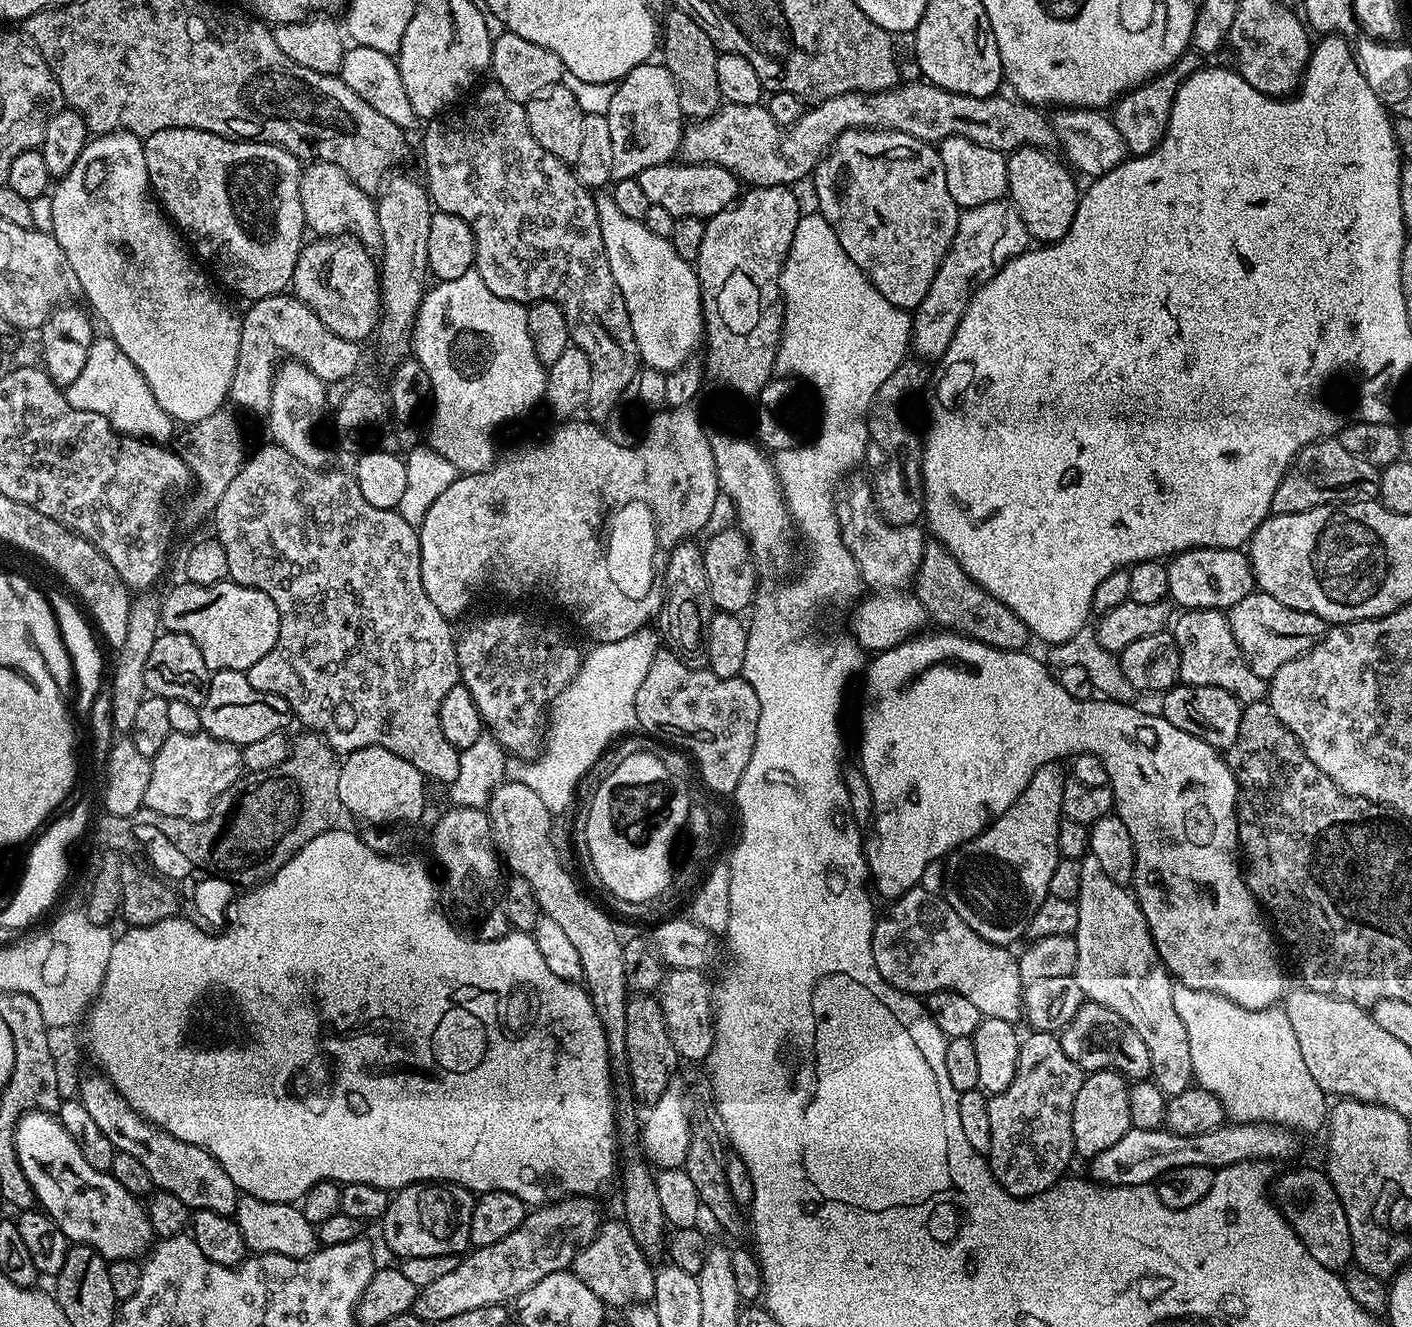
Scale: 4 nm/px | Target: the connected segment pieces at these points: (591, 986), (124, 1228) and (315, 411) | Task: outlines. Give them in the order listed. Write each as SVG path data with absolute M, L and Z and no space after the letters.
M515 778L502 782L488 799L486 811L492 843L507 871L530 882L530 890L534 890L534 898L538 898L541 913L554 918L554 922L558 922L558 927L568 935L570 943L578 950L584 975L583 987L587 988L588 996L594 1002L594 1010L598 1010L602 1030L606 1030L608 1035L608 1061L615 1076L616 1135L621 1145L635 1145L642 1124L638 1116L636 1120L638 1100L632 1091L632 1081L628 1079L626 1006L630 993L626 982L622 939L616 933L611 918L576 885L573 873L564 865L562 858L558 858L558 850L554 850L552 841L553 813L548 811L546 802L542 802L542 798L530 790L530 786Z
M25 1112L21 1116L20 1121L16 1123L16 1130L12 1133L12 1141L16 1147L18 1154L18 1162L22 1166L22 1174L26 1174L26 1182L30 1182L32 1194L35 1203L53 1220L58 1226L58 1230L62 1230L62 1234L66 1234L66 1238L72 1244L88 1244L94 1250L98 1250L98 1254L102 1254L105 1260L135 1260L143 1257L145 1253L153 1247L154 1233L150 1222L148 1221L148 1213L145 1205L141 1203L137 1197L130 1194L130 1190L126 1190L126 1186L122 1186L122 1182L118 1182L112 1177L111 1172L103 1172L102 1170L94 1170L94 1166L90 1166L90 1162L86 1162L86 1158L82 1158L82 1150L78 1150L78 1142L74 1142L74 1138L67 1130L61 1126L59 1119L55 1115L48 1112Z
M284 362L276 369L276 376L272 380L272 397L270 410L266 413L268 432L271 439L300 462L306 462L311 468L323 469L328 460L328 448L320 444L316 431L324 420L324 411L328 408L328 392L325 381L314 374L314 370L307 368L303 362Z

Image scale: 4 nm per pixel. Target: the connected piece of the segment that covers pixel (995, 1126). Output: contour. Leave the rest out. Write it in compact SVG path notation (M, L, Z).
M1032 1032L1020 1041L1018 1070L1014 1082L1006 1090L995 1093L989 1099L990 1150L986 1159L994 1178L1011 1196L1023 1198L1037 1196L1050 1190L1065 1175L1068 1163L1074 1157L1074 1098L1078 1098L1078 1086L1082 1086L1085 1073L1077 1064L1066 1058L1059 1035L1051 1032Z

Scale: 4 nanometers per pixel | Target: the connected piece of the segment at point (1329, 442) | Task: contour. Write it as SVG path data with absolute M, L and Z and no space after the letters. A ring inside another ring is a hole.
M1321 438L1308 444L1292 459L1278 490L1274 490L1272 512L1305 512L1323 504L1347 504L1353 500L1374 500L1380 495L1381 469L1350 454L1339 439Z

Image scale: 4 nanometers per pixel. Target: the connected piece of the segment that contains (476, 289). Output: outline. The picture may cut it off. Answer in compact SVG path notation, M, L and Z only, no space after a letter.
M474 270L462 274L462 278L454 278L453 280L441 280L435 285L437 288L429 287L424 293L424 301L419 312L416 313L416 328L412 332L412 348L414 349L414 359L422 366L422 370L426 370L426 374L430 374L430 393L431 403L436 403L436 409L432 412L432 429L429 430L427 438L433 448L444 455L456 467L457 473L467 474L469 472L481 472L487 468L491 468L498 459L496 453L496 440L492 435L495 434L496 428L500 428L503 424L508 424L511 420L516 420L519 416L524 416L536 403L545 399L548 390L548 373L545 365L540 363L538 354L534 354L534 342L530 338L530 326L528 325L527 307L513 300L503 300L498 298L498 294L494 294L494 290L490 290L490 286L486 286L486 282L482 282L480 275Z

